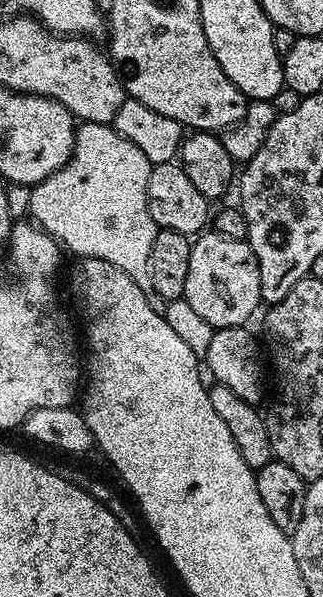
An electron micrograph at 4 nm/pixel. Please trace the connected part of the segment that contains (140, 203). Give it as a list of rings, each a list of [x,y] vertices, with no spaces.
[[[81,122],[77,126],[77,135],[75,136],[75,144],[73,145],[73,155],[67,160],[67,164],[63,164],[61,170],[57,170],[51,176],[47,176],[47,180],[43,180],[38,186],[32,187],[28,191],[29,194],[29,214],[28,217],[32,219],[36,225],[45,230],[53,237],[56,242],[60,242],[62,247],[66,251],[69,250],[78,259],[82,258],[94,258],[95,260],[107,260],[107,264],[115,264],[115,268],[123,268],[123,272],[127,272],[127,276],[131,276],[131,280],[135,280],[135,284],[139,284],[139,288],[143,288],[143,292],[147,296],[147,304],[151,304],[151,308],[155,308],[155,312],[164,314],[166,303],[163,300],[163,296],[159,296],[151,288],[151,272],[149,271],[149,261],[151,260],[151,244],[155,244],[155,236],[159,227],[155,224],[155,220],[151,216],[149,211],[149,205],[147,204],[147,180],[151,176],[154,165],[149,162],[146,155],[135,146],[119,131],[114,130],[112,125],[103,122]]]

